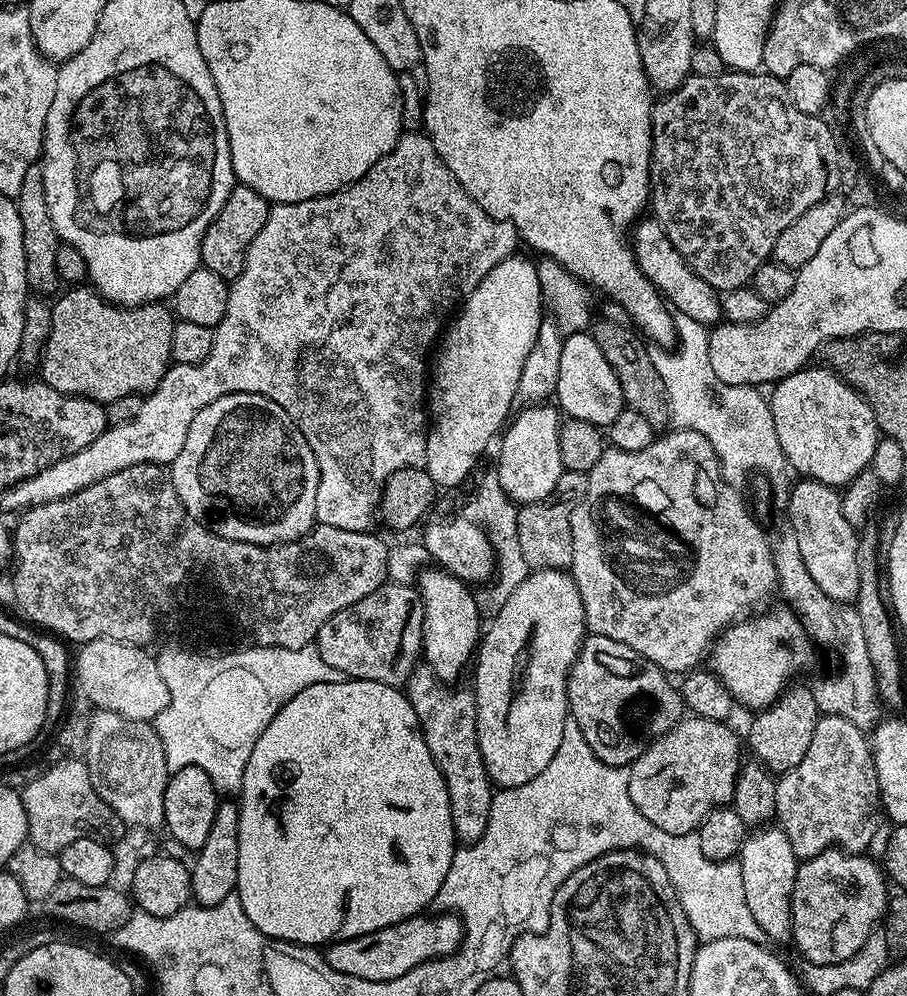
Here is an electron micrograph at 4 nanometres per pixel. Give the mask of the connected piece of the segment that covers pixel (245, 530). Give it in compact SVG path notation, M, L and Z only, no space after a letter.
M226 394L218 398L218 402L210 402L210 406L198 410L194 422L190 422L190 430L186 430L186 442L178 458L172 460L170 475L188 513L227 540L285 544L302 538L316 524L320 471L314 450L310 450L290 414L286 414L278 402L270 402L270 398L262 394Z

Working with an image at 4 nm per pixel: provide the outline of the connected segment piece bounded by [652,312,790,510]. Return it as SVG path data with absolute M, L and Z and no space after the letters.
M676 312L674 316L676 338L674 341L676 352L672 350L656 350L652 352L654 366L658 366L658 378L662 378L664 392L668 396L668 415L676 428L689 428L702 434L714 446L716 457L724 469L725 476L736 478L744 476L747 472L764 472L766 479L772 483L772 500L780 507L787 509L788 493L790 491L790 469L788 459L782 454L782 446L778 446L778 434L774 434L774 418L770 414L770 406L759 387L747 384L727 384L714 374L712 365L712 344L709 329L703 324L694 322L694 318L686 318L686 314Z

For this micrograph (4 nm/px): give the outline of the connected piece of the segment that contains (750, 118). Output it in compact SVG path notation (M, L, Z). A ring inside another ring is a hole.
M723 70L716 76L699 76L692 74L682 82L674 91L661 95L652 106L652 160L648 164L648 194L650 197L650 212L662 230L674 244L674 250L682 254L682 258L710 286L714 286L716 291L723 294L735 288L745 287L749 283L750 277L758 266L769 263L774 242L778 242L778 234L790 226L810 206L822 202L826 197L833 195L837 191L835 187L835 149L832 149L832 141L836 139L837 133L828 129L828 124L820 116L802 114L786 98L786 84L779 76L770 76L763 71L755 72L734 72ZM728 132L736 136L740 132L740 140L732 144L732 161L728 164Z

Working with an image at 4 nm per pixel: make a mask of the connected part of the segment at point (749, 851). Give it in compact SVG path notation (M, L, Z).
M760 826L753 834L745 835L744 844L740 848L739 861L742 866L742 890L746 890L746 906L750 906L750 914L754 914L754 922L761 927L763 935L772 940L792 940L792 891L796 881L798 861L794 848L790 846L790 838L778 826Z

